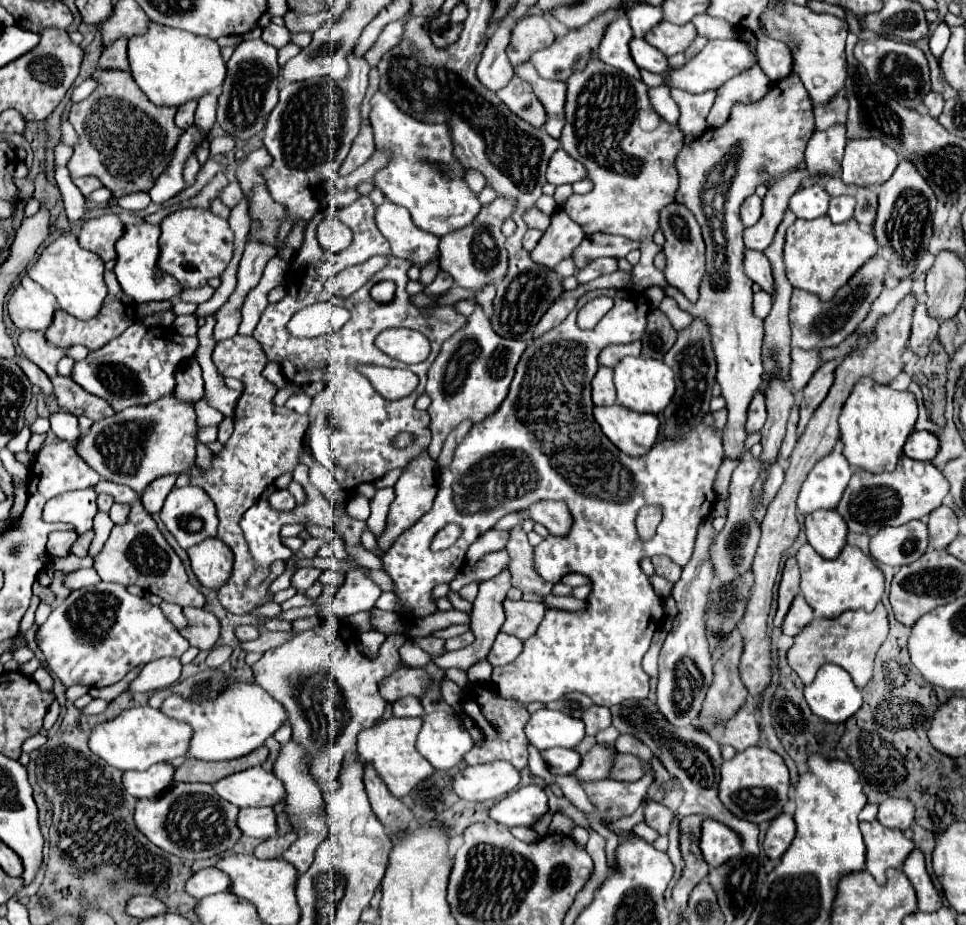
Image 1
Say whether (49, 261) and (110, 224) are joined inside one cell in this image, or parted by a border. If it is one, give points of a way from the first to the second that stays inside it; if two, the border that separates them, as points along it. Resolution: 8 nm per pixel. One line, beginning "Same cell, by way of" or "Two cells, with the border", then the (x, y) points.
Two cells, with the border (76, 232), (78, 243), (80, 243), (80, 245), (84, 249), (90, 250), (92, 251), (92, 253), (97, 253), (105, 262)

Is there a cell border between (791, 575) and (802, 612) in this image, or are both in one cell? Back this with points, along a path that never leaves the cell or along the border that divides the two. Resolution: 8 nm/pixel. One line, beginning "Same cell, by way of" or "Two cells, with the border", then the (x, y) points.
Two cells, with the border (779, 630), (782, 628), (782, 623), (794, 599), (801, 594)

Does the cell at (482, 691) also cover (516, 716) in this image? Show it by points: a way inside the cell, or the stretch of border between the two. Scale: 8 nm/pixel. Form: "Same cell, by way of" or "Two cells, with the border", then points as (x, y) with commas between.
Same cell, by way of (501, 703)

